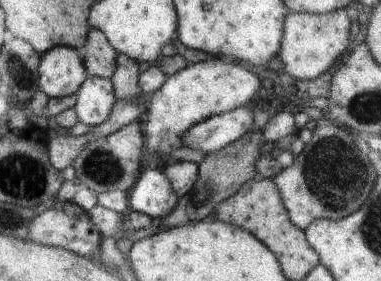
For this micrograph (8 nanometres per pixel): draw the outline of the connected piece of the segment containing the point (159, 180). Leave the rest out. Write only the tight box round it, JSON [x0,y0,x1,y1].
[129,168,178,219]

